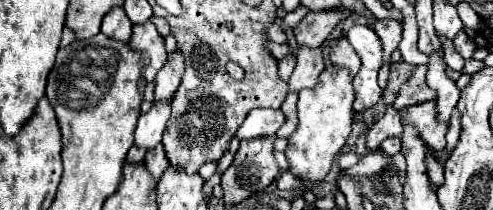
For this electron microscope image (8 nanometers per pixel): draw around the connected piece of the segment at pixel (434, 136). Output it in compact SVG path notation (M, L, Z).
M434 101L412 105L408 109L406 121L412 123L414 127L418 127L422 139L426 141L426 145L432 151L440 151L446 147L446 133L448 133L450 123L438 123L438 119L434 115Z

